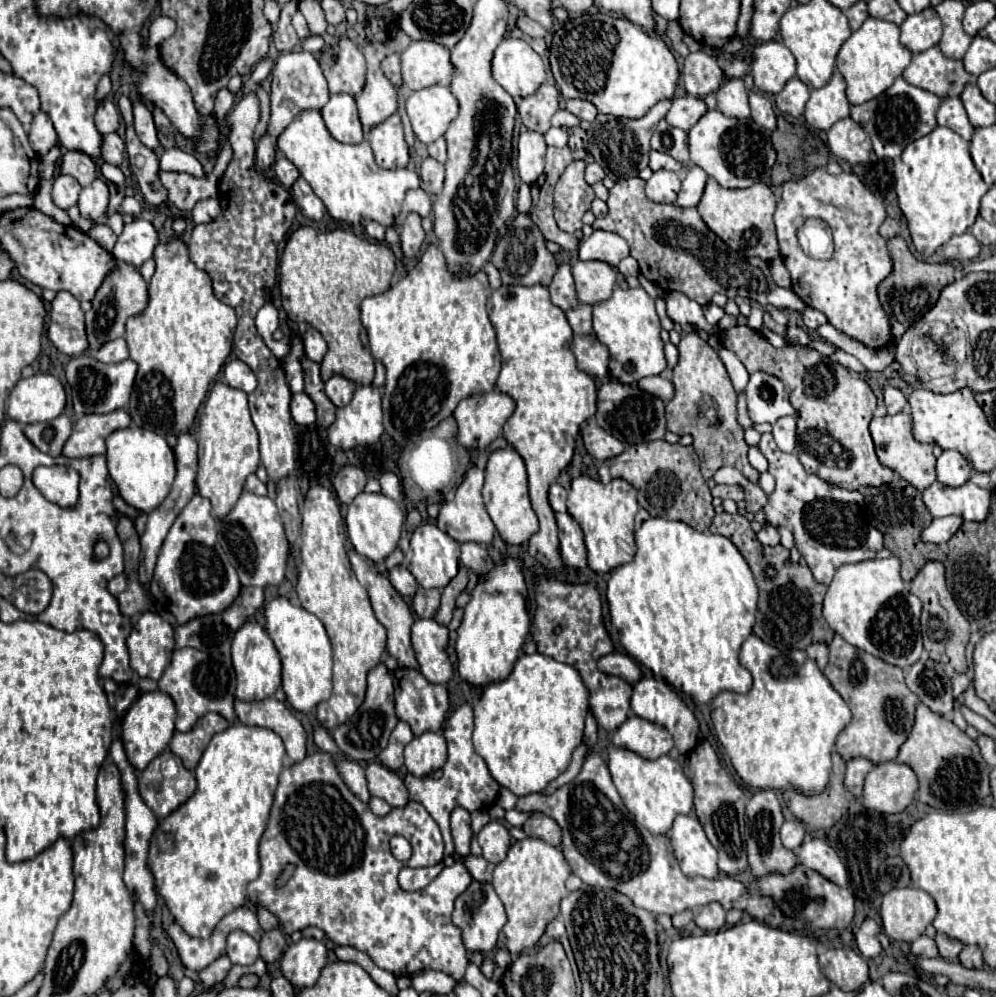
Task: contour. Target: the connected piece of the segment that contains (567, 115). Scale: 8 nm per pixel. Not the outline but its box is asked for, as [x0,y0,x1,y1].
[552,109,580,127]

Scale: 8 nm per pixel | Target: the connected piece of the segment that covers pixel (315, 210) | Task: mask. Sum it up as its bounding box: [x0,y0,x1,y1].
[292,177,326,221]

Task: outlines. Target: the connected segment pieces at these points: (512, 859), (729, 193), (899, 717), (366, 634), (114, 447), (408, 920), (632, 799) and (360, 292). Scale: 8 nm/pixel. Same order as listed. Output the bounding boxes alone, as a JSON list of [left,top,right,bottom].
[[492,837,572,955],[698,177,780,261],[824,635,918,763],[296,487,386,731],[106,425,176,513],[248,751,472,981],[608,747,694,835],[280,225,396,385]]

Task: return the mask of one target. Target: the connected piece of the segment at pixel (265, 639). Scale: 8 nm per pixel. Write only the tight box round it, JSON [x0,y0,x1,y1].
[232,623,282,701]

